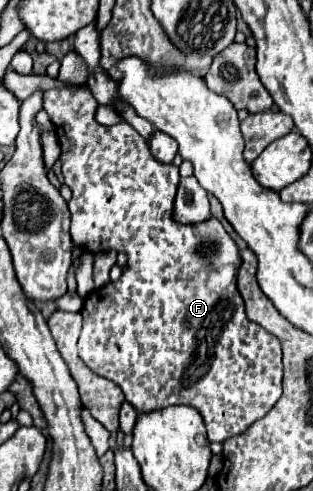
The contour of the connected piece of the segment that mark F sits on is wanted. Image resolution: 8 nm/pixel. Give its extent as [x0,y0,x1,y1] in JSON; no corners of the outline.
[44,86,282,442]

